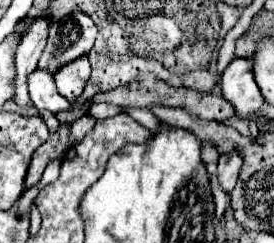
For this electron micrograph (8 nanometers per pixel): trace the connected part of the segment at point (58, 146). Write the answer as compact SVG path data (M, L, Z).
M65 122L65 124L59 124L59 128L55 132L49 134L47 142L41 144L33 158L31 158L31 166L29 166L29 172L27 172L27 188L33 186L33 182L37 182L45 170L45 166L55 160L55 158L63 158L65 152L69 150L69 128L71 128L71 122Z

